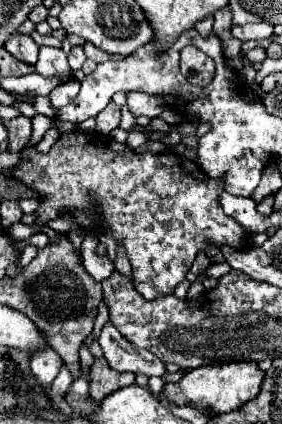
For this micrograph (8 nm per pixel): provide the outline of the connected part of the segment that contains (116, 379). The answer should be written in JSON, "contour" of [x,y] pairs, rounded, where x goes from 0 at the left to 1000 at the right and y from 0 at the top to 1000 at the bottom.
{"contour":[[[369,844],[340,849],[326,873],[319,873],[319,929],[340,948],[362,948],[383,929],[475,906],[475,882],[468,877],[404,877]]]}

